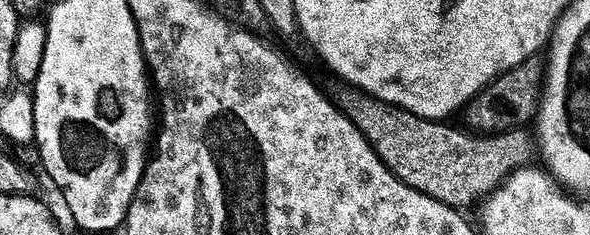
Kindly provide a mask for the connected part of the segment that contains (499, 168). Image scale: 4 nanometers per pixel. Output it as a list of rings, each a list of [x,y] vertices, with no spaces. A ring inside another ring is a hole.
[[[336,84],[335,90],[330,90],[329,96],[335,103],[336,109],[343,113],[363,132],[363,137],[371,144],[376,155],[387,165],[387,170],[396,179],[404,181],[413,187],[416,193],[424,193],[437,199],[440,205],[449,209],[467,211],[470,205],[478,206],[489,197],[512,173],[518,169],[528,168],[531,161],[537,157],[537,141],[534,136],[527,134],[523,127],[512,127],[506,131],[496,131],[490,135],[480,135],[466,128],[454,129],[451,123],[427,121],[423,117],[413,115],[404,109],[396,109],[394,105],[386,105],[367,93],[363,93],[353,85]]]

